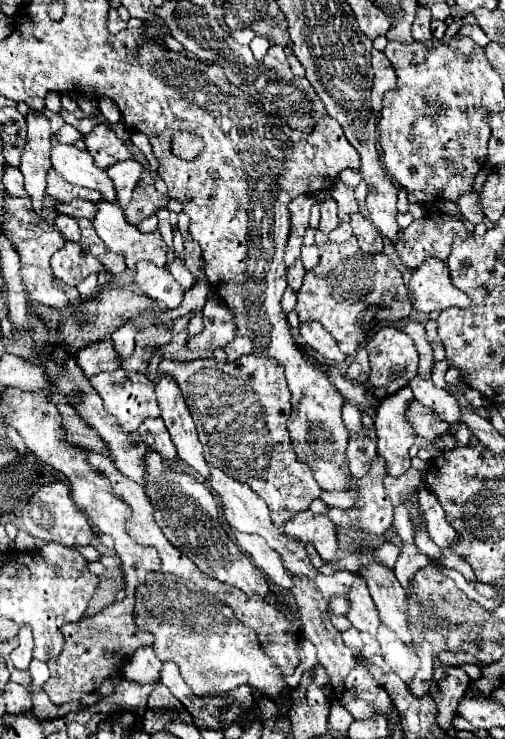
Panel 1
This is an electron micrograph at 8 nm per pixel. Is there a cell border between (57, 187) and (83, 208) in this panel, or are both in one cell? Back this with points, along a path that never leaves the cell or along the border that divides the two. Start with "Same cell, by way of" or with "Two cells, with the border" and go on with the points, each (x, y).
Two cells, with the border (50, 200), (56, 200), (57, 202), (71, 202), (71, 200), (75, 198), (82, 198), (88, 200), (89, 202), (93, 202)

